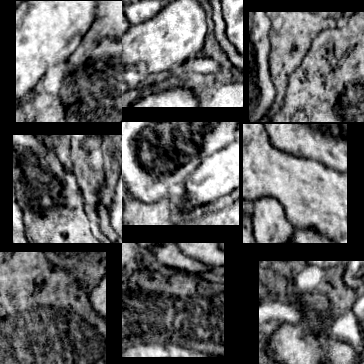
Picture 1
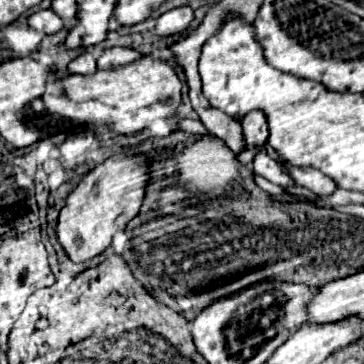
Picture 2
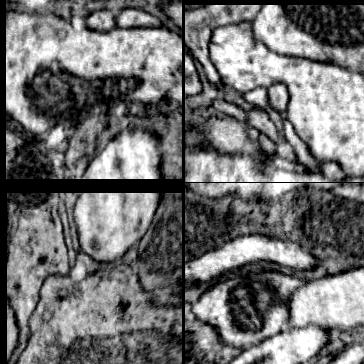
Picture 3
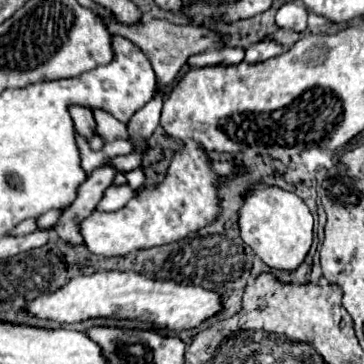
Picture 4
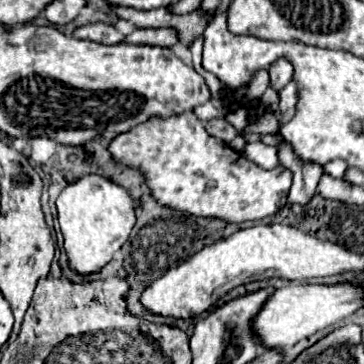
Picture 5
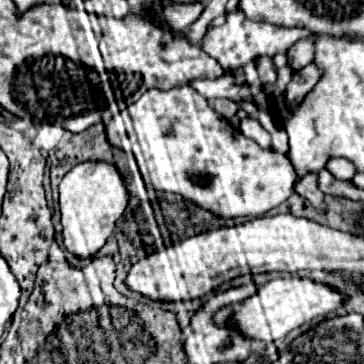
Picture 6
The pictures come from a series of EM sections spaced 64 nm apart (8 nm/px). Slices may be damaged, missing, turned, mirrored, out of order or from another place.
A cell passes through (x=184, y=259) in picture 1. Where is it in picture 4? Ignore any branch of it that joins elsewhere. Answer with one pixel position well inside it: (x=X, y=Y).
(x=106, y=126)

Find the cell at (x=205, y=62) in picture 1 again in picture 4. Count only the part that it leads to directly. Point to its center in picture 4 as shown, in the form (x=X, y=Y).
(x=123, y=165)

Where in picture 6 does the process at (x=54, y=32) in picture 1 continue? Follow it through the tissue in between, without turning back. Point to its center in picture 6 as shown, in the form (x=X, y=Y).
(x=93, y=195)

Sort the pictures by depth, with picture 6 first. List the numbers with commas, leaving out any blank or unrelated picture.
6, 5, 4, 3, 2, 1

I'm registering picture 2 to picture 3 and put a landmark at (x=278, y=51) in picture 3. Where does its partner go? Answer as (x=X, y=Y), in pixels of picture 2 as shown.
(x=267, y=63)

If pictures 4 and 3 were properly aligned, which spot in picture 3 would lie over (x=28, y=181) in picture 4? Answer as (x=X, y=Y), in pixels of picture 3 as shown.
(x=341, y=137)

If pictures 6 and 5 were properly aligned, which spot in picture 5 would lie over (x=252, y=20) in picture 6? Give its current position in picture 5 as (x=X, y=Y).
(x=232, y=34)

